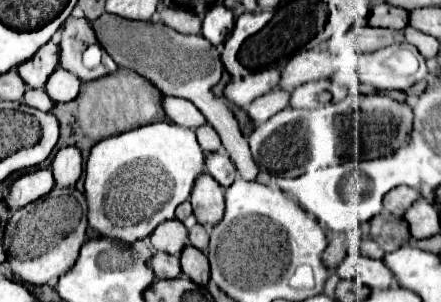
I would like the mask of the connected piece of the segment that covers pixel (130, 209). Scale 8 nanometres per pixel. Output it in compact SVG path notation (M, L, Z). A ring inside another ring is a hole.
M169 121L149 123L113 137L107 137L93 145L87 167L85 167L85 199L89 207L89 227L105 239L125 241L133 245L133 241L141 241L153 233L153 229L175 217L177 205L189 199L193 181L203 173L203 149L199 147L193 129L173 125ZM113 207L117 207L117 217L113 217Z

